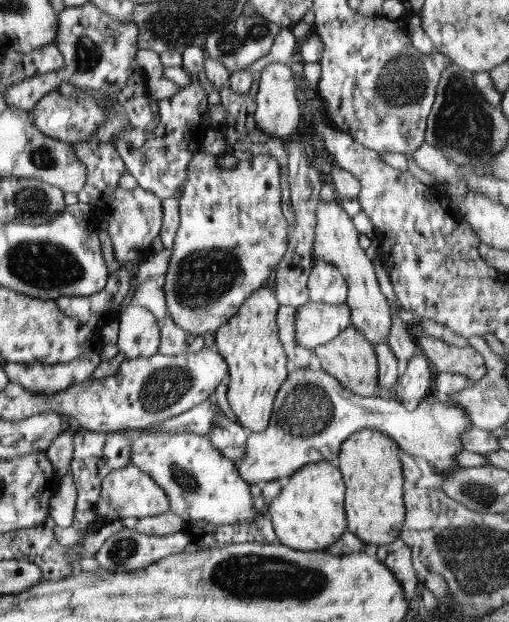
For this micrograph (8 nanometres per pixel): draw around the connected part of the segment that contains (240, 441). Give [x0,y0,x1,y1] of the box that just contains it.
[206,412,250,462]

